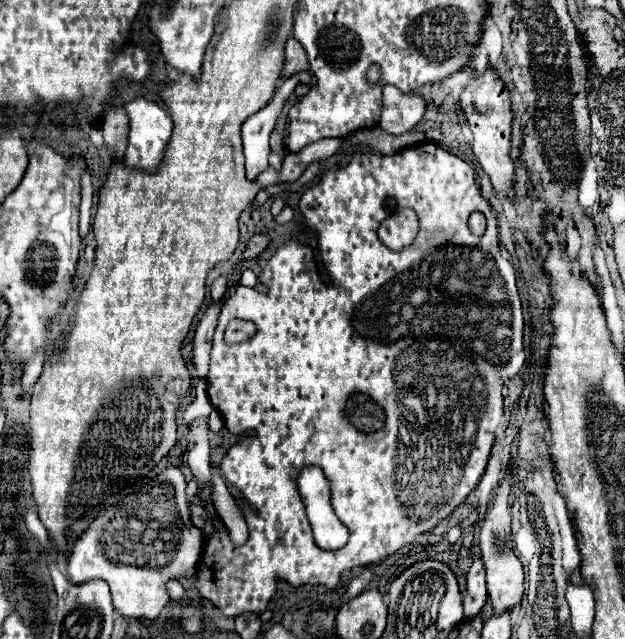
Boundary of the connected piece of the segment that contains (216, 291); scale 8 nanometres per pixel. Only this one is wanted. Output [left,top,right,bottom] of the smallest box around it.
[210,277,226,303]

